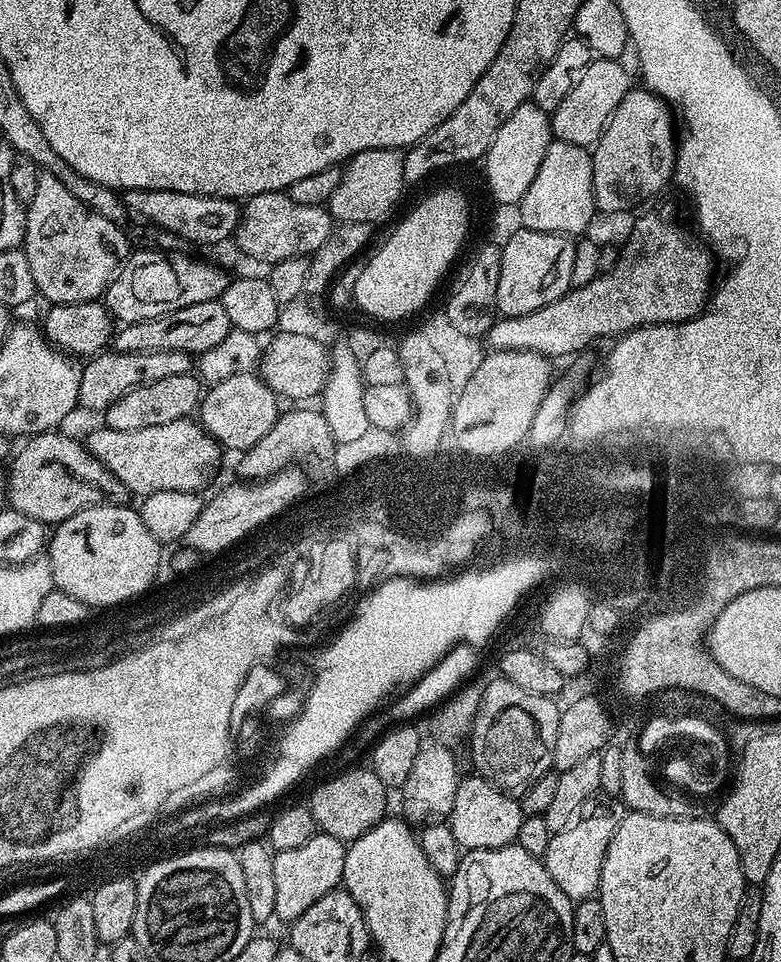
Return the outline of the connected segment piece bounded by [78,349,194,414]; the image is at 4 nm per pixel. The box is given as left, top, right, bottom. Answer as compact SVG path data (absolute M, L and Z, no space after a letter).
M105 350L89 359L82 367L82 382L78 386L79 407L89 407L104 413L129 388L139 384L158 382L158 378L174 378L174 374L189 374L193 371L194 360L191 355L178 350L158 350L157 352L117 352Z

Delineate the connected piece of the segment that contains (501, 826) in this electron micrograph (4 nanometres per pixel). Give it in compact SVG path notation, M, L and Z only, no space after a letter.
M479 774L465 775L457 786L457 796L450 813L450 827L461 849L501 848L515 841L524 817L519 799Z

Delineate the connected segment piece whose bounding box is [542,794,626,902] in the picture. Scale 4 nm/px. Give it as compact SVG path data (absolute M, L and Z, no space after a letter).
M604 794L589 803L586 814L581 815L571 828L552 833L550 846L542 858L544 869L550 878L554 878L558 890L562 890L562 894L566 894L569 900L579 902L599 893L606 850L625 815L624 801L615 795Z

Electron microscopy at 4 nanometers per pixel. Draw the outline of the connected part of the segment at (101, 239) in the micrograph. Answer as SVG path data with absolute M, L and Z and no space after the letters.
M45 171L40 173L38 190L34 190L34 198L26 205L26 211L28 217L22 247L26 258L30 258L30 271L34 274L37 293L45 296L49 305L100 300L130 255L125 229L102 218L102 214L89 212L85 204L78 202L78 198L74 198L74 194L54 178L54 174Z

